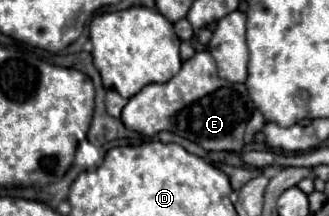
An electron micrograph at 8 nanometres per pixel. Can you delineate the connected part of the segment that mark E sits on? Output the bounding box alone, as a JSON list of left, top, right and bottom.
[121,51,253,151]

